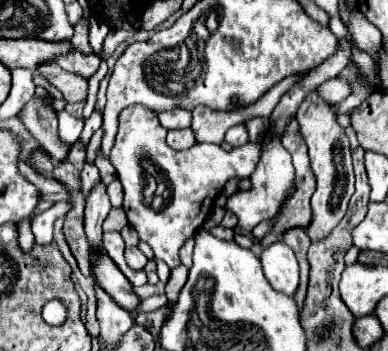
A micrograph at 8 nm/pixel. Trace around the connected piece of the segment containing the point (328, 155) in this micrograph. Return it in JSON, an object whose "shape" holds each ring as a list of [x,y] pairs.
{"shape":[[[312,91],[300,105],[300,109],[296,113],[296,121],[298,121],[300,135],[302,135],[304,143],[308,145],[310,165],[312,165],[312,173],[316,177],[316,191],[310,201],[312,221],[306,229],[310,241],[316,243],[316,241],[324,241],[324,237],[328,237],[332,233],[332,229],[342,221],[342,217],[348,209],[350,197],[354,195],[354,171],[352,171],[350,143],[348,143],[348,137],[344,135],[344,129],[336,123],[336,115],[334,115],[332,107],[326,101],[322,101],[316,95],[316,91]]]}

